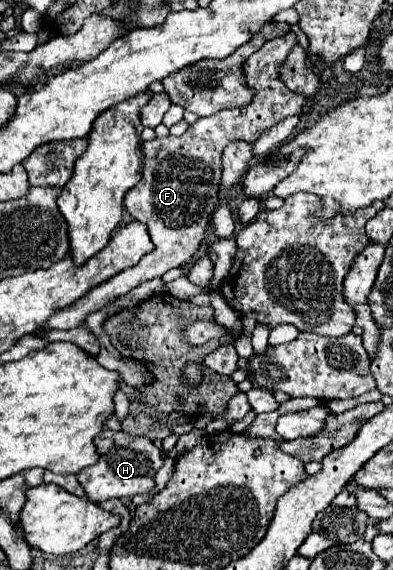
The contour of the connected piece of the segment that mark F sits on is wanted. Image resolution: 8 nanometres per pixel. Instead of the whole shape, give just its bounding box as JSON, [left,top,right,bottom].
[45,31,305,329]

